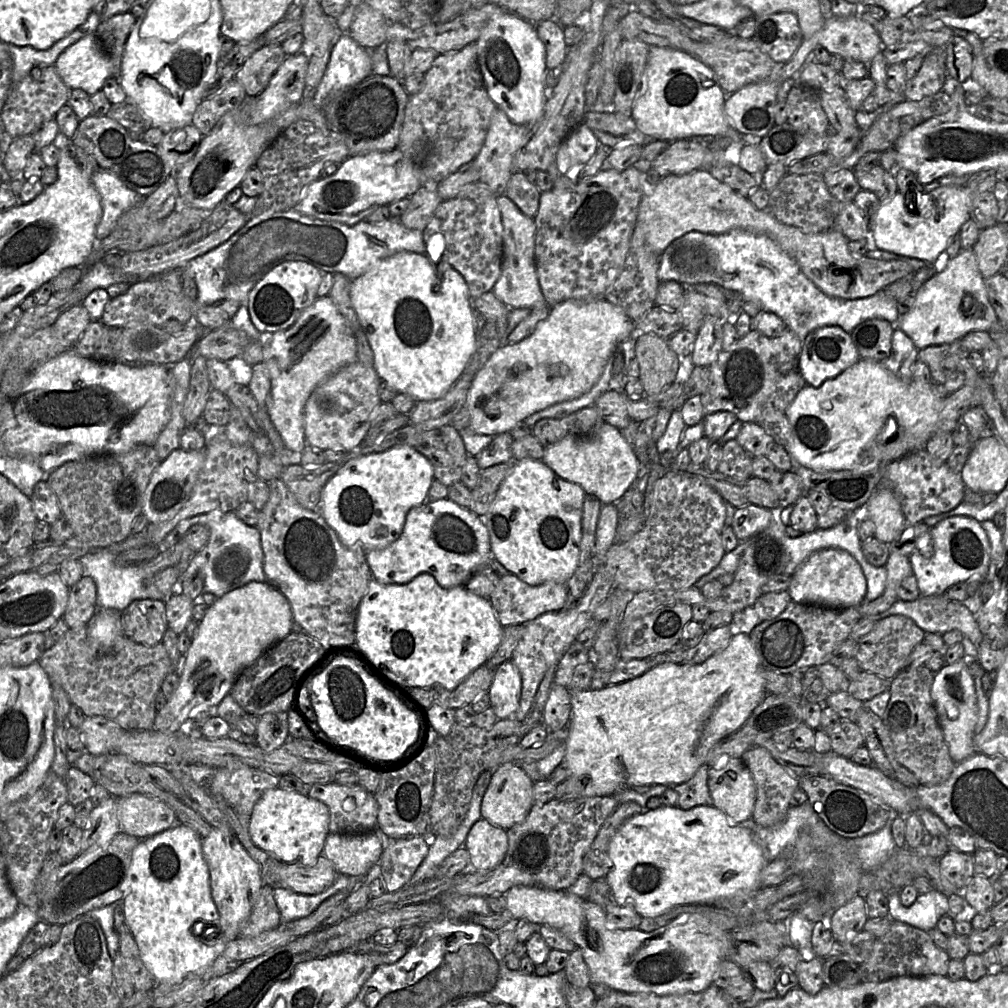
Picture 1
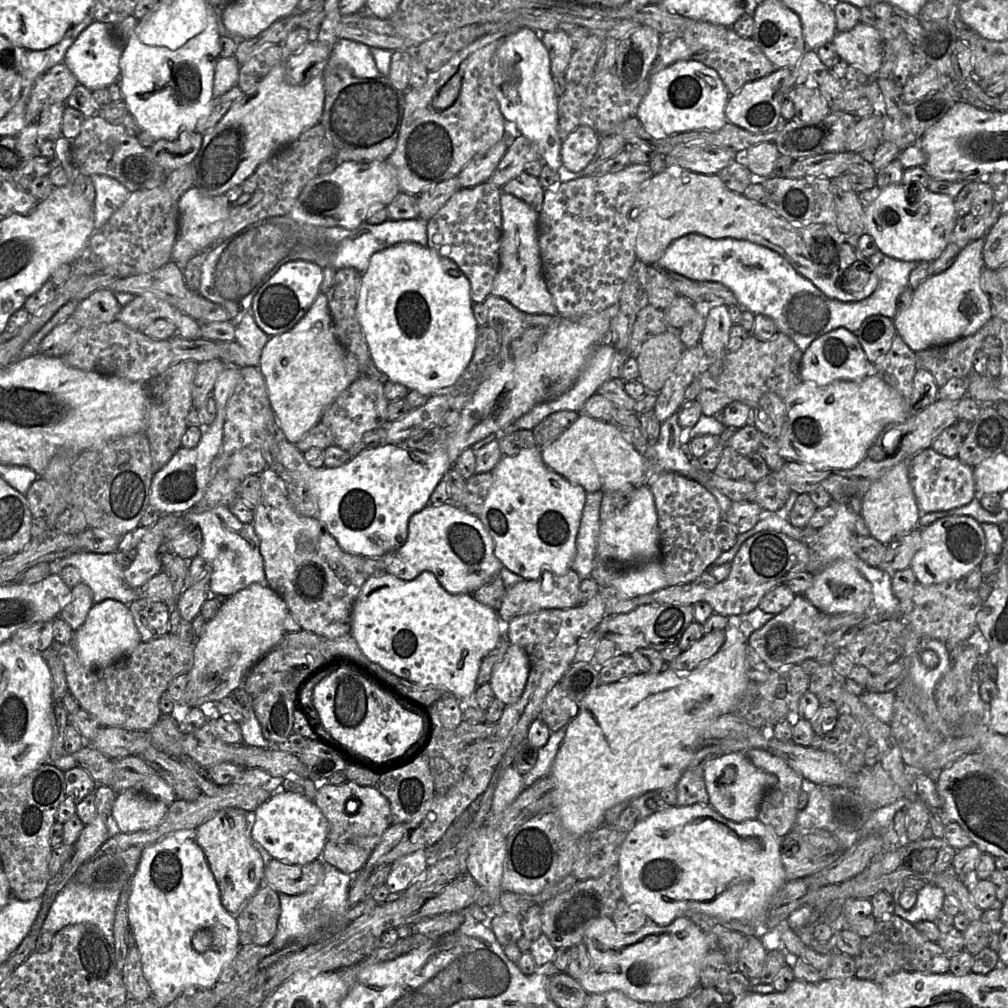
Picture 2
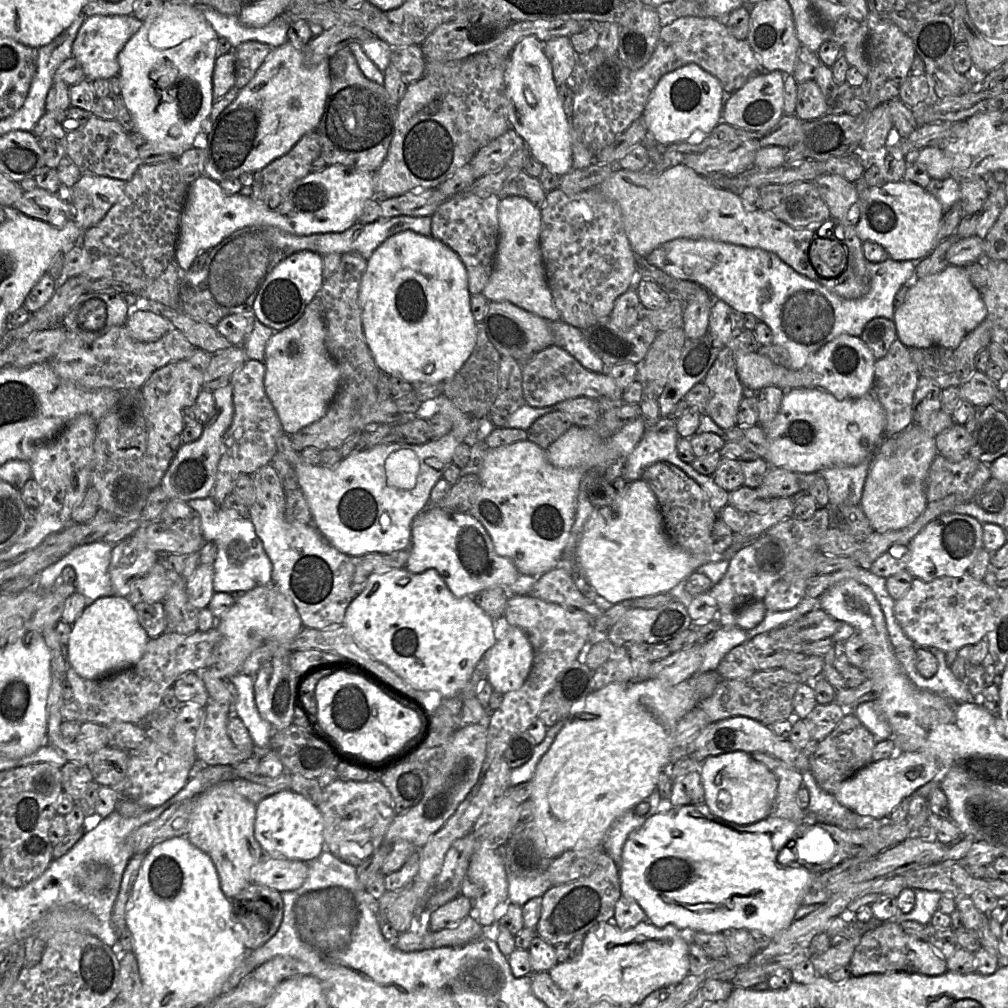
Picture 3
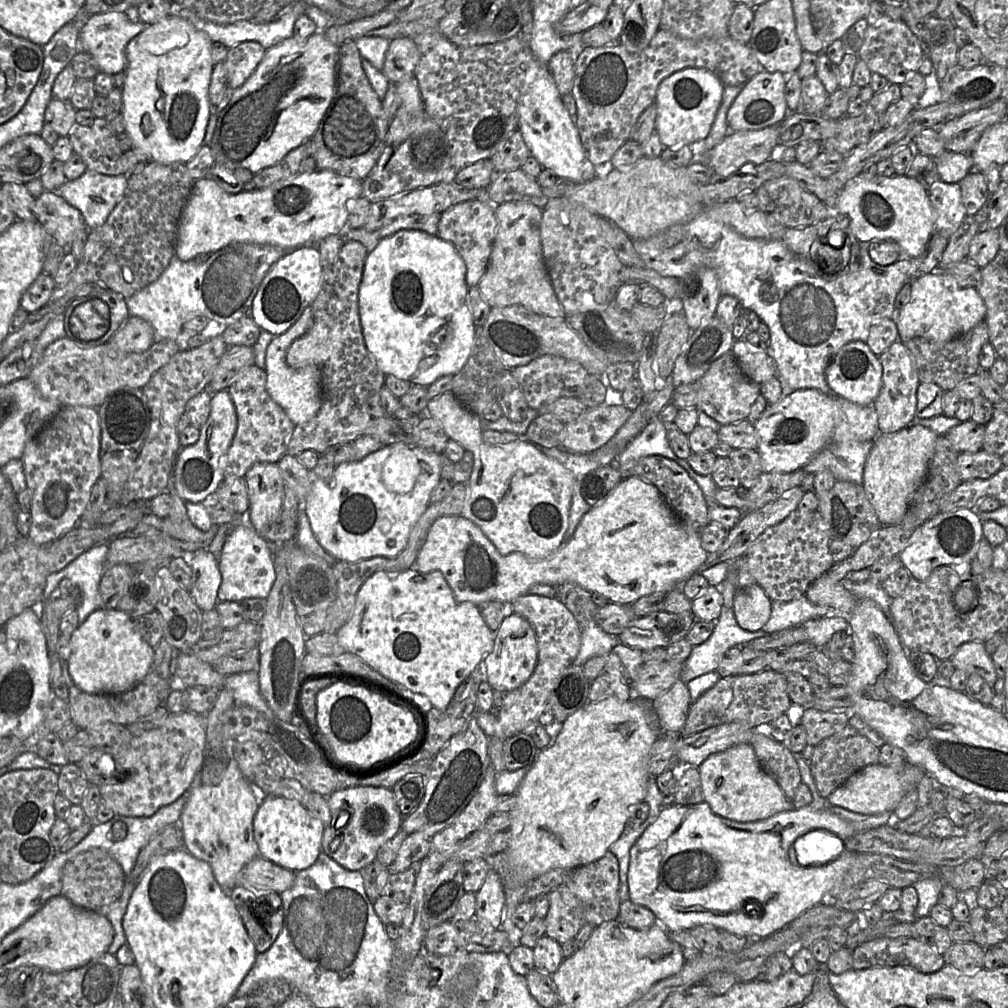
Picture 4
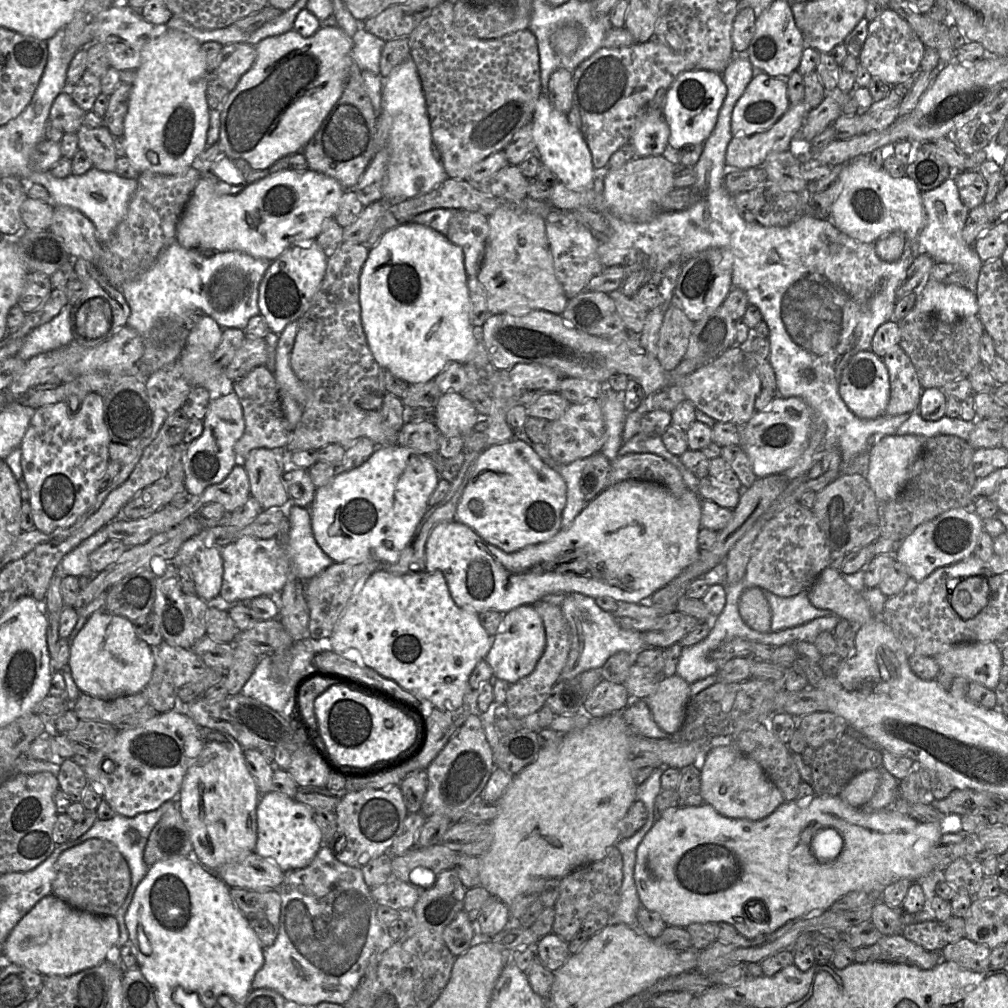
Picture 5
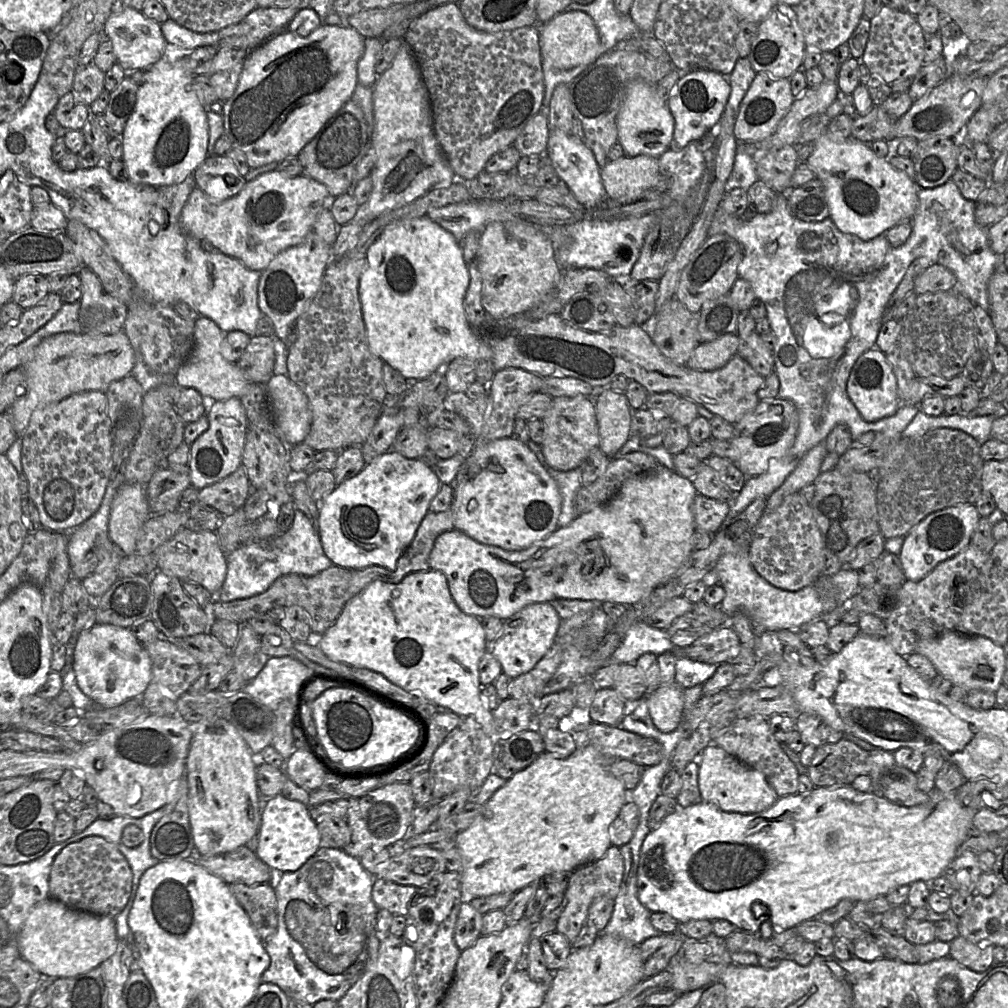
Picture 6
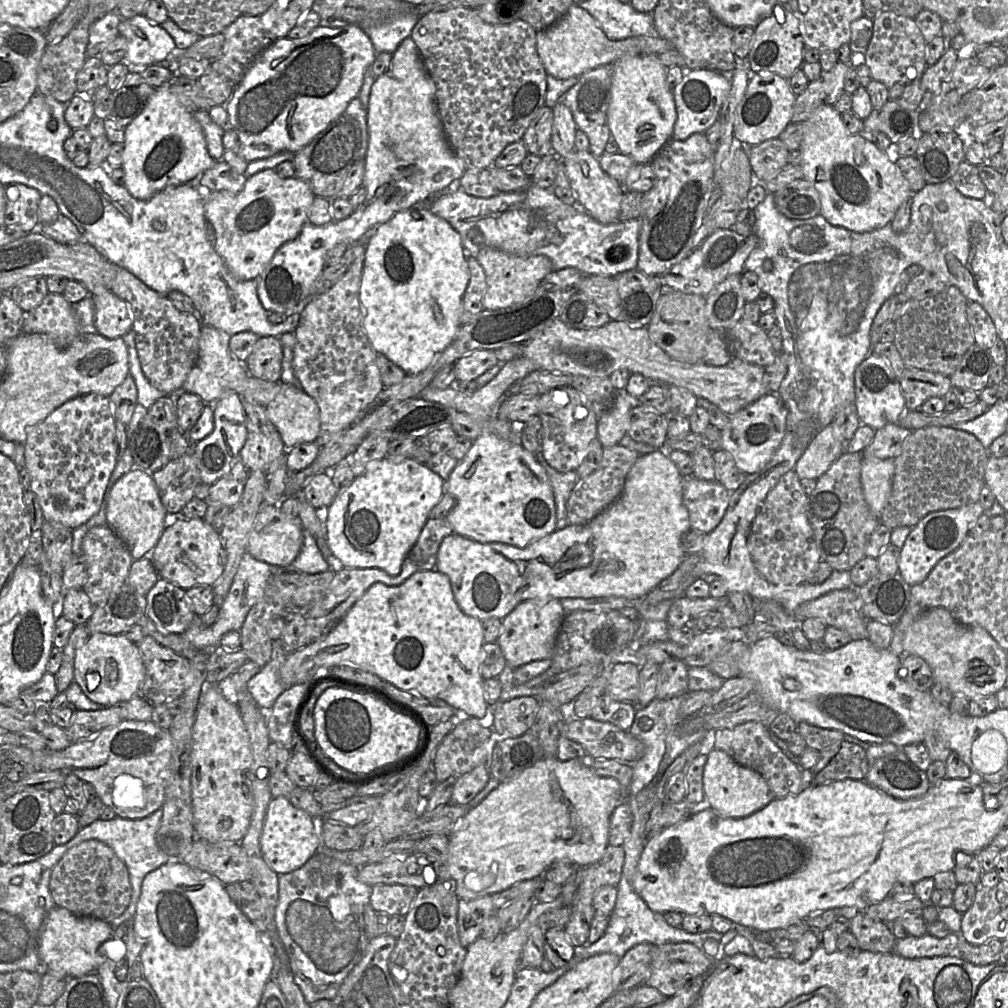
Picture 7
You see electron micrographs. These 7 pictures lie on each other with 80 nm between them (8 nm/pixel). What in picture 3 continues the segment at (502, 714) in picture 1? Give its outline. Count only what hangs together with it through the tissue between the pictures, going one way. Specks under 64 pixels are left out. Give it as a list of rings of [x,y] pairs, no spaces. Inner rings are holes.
[[[505,618],[496,621],[495,644],[486,651],[487,681],[500,694],[518,690],[526,681],[532,664],[533,648],[518,627],[506,626]]]

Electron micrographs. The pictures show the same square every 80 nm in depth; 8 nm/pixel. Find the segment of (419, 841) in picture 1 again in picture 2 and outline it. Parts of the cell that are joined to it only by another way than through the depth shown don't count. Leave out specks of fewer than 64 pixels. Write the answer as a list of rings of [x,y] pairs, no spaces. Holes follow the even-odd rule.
[[[418,850],[396,859],[384,885],[390,894],[403,892],[427,868],[427,851]]]

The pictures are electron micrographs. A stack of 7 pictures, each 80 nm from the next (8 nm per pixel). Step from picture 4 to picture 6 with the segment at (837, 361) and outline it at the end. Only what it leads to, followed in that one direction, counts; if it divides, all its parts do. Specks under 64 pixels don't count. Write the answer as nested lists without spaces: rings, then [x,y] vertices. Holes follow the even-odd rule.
[[[877,348],[864,352],[854,363],[846,386],[847,394],[861,417],[867,422],[875,422],[893,415],[901,405],[897,380],[885,353]]]

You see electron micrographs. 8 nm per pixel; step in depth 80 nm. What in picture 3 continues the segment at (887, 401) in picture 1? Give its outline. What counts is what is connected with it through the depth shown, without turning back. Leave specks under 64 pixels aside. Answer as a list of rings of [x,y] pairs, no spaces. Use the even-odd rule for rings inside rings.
[[[795,388],[785,392],[779,413],[763,429],[768,439],[765,460],[771,468],[811,473],[836,466],[856,466],[862,463],[885,436],[885,414],[872,390],[860,398],[839,400],[820,388]]]

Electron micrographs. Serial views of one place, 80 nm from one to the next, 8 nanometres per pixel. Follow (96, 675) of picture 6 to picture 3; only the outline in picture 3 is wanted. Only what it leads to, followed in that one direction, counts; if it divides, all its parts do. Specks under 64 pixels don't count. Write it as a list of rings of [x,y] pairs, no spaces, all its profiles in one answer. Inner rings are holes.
[[[102,597],[87,606],[72,625],[66,646],[67,661],[79,676],[97,679],[136,664],[149,640],[139,624],[134,606],[127,597]]]

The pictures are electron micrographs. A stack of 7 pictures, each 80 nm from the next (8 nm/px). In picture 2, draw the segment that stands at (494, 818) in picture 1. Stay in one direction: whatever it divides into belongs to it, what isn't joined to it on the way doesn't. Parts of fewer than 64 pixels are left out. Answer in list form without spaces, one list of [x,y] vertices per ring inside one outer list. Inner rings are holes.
[[[507,767],[494,789],[491,813],[500,814],[507,809],[525,789],[523,775],[513,767]]]

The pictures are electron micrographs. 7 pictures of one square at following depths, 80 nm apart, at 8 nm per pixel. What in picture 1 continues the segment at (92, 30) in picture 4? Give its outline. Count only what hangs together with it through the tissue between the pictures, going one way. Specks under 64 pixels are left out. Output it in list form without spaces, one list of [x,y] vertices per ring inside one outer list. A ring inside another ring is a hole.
[[[96,33],[89,34],[68,47],[58,57],[55,67],[63,82],[71,89],[82,89],[90,96],[101,91],[105,81],[112,77],[112,65]]]

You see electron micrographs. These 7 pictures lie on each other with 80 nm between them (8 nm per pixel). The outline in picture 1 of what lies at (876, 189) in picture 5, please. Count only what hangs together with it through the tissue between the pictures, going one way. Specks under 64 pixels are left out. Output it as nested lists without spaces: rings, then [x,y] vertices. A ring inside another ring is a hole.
[[[941,186],[930,192],[925,192],[925,191],[907,192],[905,195],[901,194],[900,192],[897,192],[896,195],[890,201],[881,202],[877,211],[870,218],[870,227],[871,227],[871,231],[872,231],[877,248],[880,250],[890,251],[890,252],[893,252],[895,254],[899,254],[902,256],[907,256],[911,258],[919,258],[922,260],[926,260],[930,263],[935,262],[936,259],[938,259],[939,256],[943,252],[945,252],[945,249],[949,245],[950,239],[955,234],[957,234],[960,231],[960,228],[962,227],[962,225],[968,219],[971,218],[971,210],[972,210],[975,194],[976,192],[971,191],[970,188],[968,188],[967,186]]]

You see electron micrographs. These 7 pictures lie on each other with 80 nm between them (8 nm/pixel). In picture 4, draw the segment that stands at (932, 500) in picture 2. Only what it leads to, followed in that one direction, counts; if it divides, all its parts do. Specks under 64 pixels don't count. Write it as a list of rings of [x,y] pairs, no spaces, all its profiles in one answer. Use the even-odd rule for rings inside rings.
[[[983,450],[960,453],[956,463],[962,482],[973,479],[988,479],[1000,471],[1002,467],[1002,456]]]

